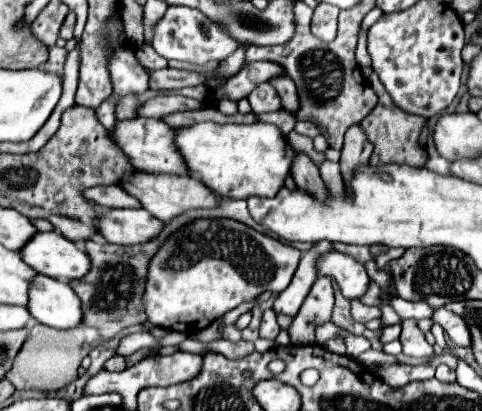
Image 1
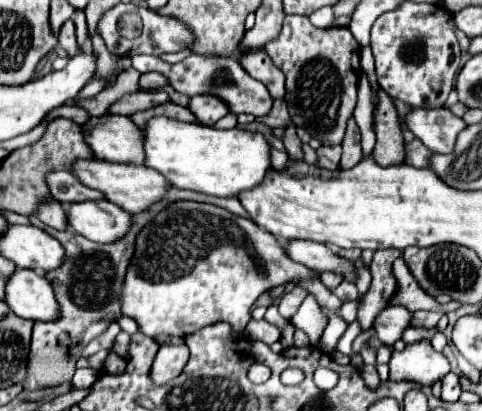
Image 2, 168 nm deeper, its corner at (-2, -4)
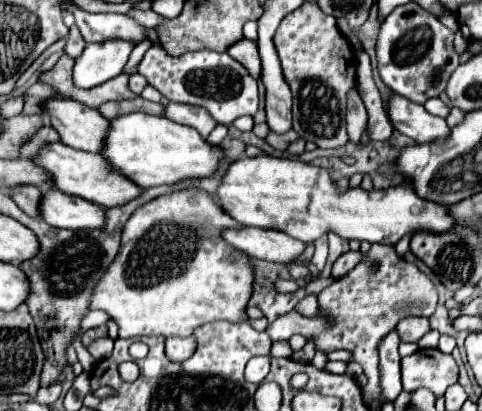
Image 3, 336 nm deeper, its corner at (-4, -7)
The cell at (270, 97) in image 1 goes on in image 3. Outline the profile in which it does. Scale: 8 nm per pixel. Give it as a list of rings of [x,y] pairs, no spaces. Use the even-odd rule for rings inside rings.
[[[149,47],[139,63],[139,71],[149,85],[159,89],[169,101],[205,107],[217,123],[231,125],[241,115],[255,115],[259,109],[259,85],[247,73],[247,69],[237,63],[227,53],[217,53],[211,49],[199,49],[187,55],[171,57],[161,47]]]

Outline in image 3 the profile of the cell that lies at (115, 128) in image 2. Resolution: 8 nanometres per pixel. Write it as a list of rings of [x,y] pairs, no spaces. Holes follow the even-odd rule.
[[[47,101],[49,123],[59,131],[65,145],[81,149],[87,153],[103,153],[109,119],[99,111],[79,103],[79,101]]]

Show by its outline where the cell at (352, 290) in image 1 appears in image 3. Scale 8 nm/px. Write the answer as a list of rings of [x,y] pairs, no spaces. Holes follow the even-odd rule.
[[[243,227],[241,231],[225,231],[227,243],[239,247],[253,259],[265,259],[273,263],[293,263],[303,255],[305,243],[289,237],[281,231],[267,231],[257,227]]]

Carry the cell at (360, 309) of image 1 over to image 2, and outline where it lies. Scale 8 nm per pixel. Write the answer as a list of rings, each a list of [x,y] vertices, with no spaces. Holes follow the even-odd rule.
[[[389,306],[389,308],[385,308],[375,320],[377,338],[383,344],[393,346],[401,338],[401,332],[405,332],[405,328],[411,326],[411,318],[413,318],[413,314],[405,306]]]

